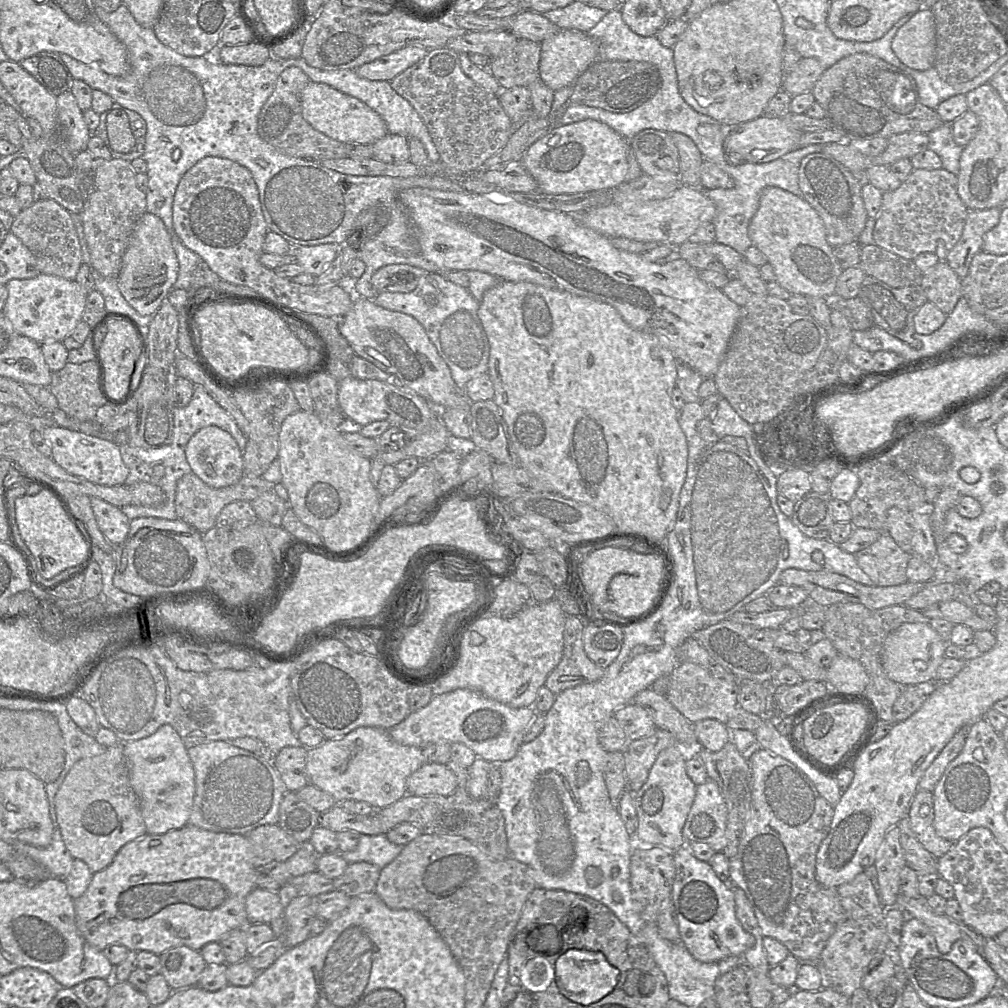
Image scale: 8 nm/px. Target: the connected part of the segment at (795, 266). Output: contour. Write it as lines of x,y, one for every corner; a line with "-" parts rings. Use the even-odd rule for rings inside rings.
779,187
763,190
759,207
748,226
752,245
756,246
773,267
777,282
792,295
805,297
833,298
838,277
842,269
828,243
826,228
816,210
803,198

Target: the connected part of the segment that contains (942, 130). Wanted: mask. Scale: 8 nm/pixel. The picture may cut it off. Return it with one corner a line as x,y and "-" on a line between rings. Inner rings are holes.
942,123
927,135
929,138
928,149
940,157
942,168
958,175
960,157
964,147
959,146
954,141
951,123

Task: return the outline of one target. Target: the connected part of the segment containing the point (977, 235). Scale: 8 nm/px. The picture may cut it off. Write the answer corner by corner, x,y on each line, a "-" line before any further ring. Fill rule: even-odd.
1001,207
969,210
960,239
944,255
944,261
963,279
973,257
983,248
984,234
995,227
1000,219

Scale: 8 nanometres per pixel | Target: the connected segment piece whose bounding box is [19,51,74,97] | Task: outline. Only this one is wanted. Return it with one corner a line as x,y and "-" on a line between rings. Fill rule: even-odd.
40,52
19,64
53,96
70,91
74,78
58,53

